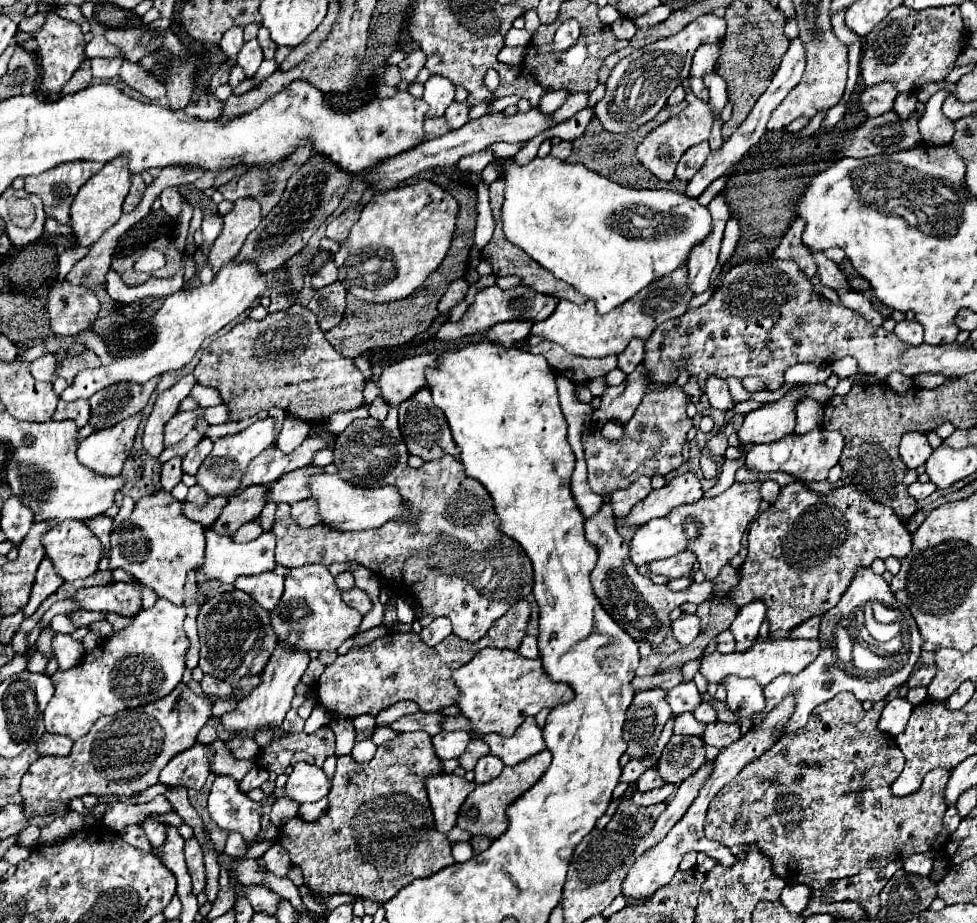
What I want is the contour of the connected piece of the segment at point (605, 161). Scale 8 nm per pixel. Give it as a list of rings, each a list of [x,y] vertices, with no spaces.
[[[685,101],[679,103],[679,105],[673,105],[673,107],[663,107],[655,119],[651,119],[645,127],[647,129],[637,129],[635,133],[627,133],[627,135],[621,135],[621,133],[607,133],[607,129],[603,129],[603,125],[599,125],[599,119],[591,119],[591,123],[587,125],[585,133],[573,141],[573,151],[571,155],[567,157],[569,163],[579,163],[579,165],[585,165],[587,169],[593,169],[595,173],[623,185],[623,187],[631,187],[631,189],[667,189],[667,183],[651,177],[651,173],[647,173],[647,169],[643,169],[635,157],[635,147],[643,141],[643,137],[655,129],[659,123],[665,123],[667,119],[675,117],[677,113],[681,113],[685,109]]]

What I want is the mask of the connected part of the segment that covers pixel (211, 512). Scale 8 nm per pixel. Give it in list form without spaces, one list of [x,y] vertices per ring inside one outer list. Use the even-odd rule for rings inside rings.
[[[215,497],[215,501],[207,501],[207,505],[183,503],[183,515],[187,519],[193,519],[193,521],[197,521],[197,523],[207,527],[219,517],[219,513],[221,513],[225,503],[227,503],[227,499],[221,499],[221,497]]]

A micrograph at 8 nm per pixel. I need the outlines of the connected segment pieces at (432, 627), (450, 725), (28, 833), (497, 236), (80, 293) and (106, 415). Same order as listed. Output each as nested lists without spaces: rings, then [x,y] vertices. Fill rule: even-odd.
[[[437,617],[437,619],[431,621],[427,627],[423,627],[423,631],[419,633],[419,637],[421,637],[427,645],[437,645],[437,643],[443,641],[449,633],[451,633],[451,621],[447,621],[447,617]]]
[[[459,715],[459,717],[447,717],[445,729],[447,731],[459,731],[459,729],[463,729],[463,731],[471,733],[471,725],[467,725],[467,721],[465,721],[463,715]]]
[[[31,825],[31,827],[27,827],[27,829],[21,829],[15,837],[17,837],[17,845],[21,845],[21,847],[35,847],[37,845],[37,839],[39,839],[39,827],[35,827],[35,825]]]
[[[499,177],[491,183],[491,211],[493,211],[493,219],[495,219],[495,233],[491,237],[491,241],[481,249],[481,259],[487,261],[493,269],[493,273],[497,277],[503,277],[503,275],[517,275],[521,277],[523,285],[535,289],[537,293],[545,293],[545,295],[553,295],[557,299],[569,299],[571,303],[585,303],[587,299],[581,297],[579,293],[575,293],[575,289],[571,289],[571,285],[555,279],[547,269],[543,269],[535,259],[531,259],[527,253],[523,253],[523,249],[519,249],[517,245],[513,245],[511,241],[505,239],[503,235],[503,229],[501,229],[501,205],[503,205],[503,191],[505,191],[505,177]]]
[[[57,281],[49,289],[47,311],[55,335],[77,335],[97,319],[99,301],[93,293],[71,285],[69,281]]]
[[[159,377],[151,379],[145,385],[117,383],[107,391],[99,391],[95,397],[89,399],[91,405],[89,425],[95,431],[99,431],[99,429],[113,427],[121,419],[139,413],[147,405],[153,389],[157,387],[157,381]]]

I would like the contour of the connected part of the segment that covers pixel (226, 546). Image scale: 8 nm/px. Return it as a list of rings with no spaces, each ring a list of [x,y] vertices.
[[[207,529],[205,539],[207,539],[205,561],[199,567],[199,577],[203,577],[203,579],[219,581],[219,583],[233,583],[235,577],[239,577],[239,575],[257,575],[263,571],[271,571],[275,567],[273,549],[276,546],[276,537],[273,535],[273,531],[267,531],[249,543],[235,543],[231,537],[223,537],[223,535],[217,535],[211,529]]]

